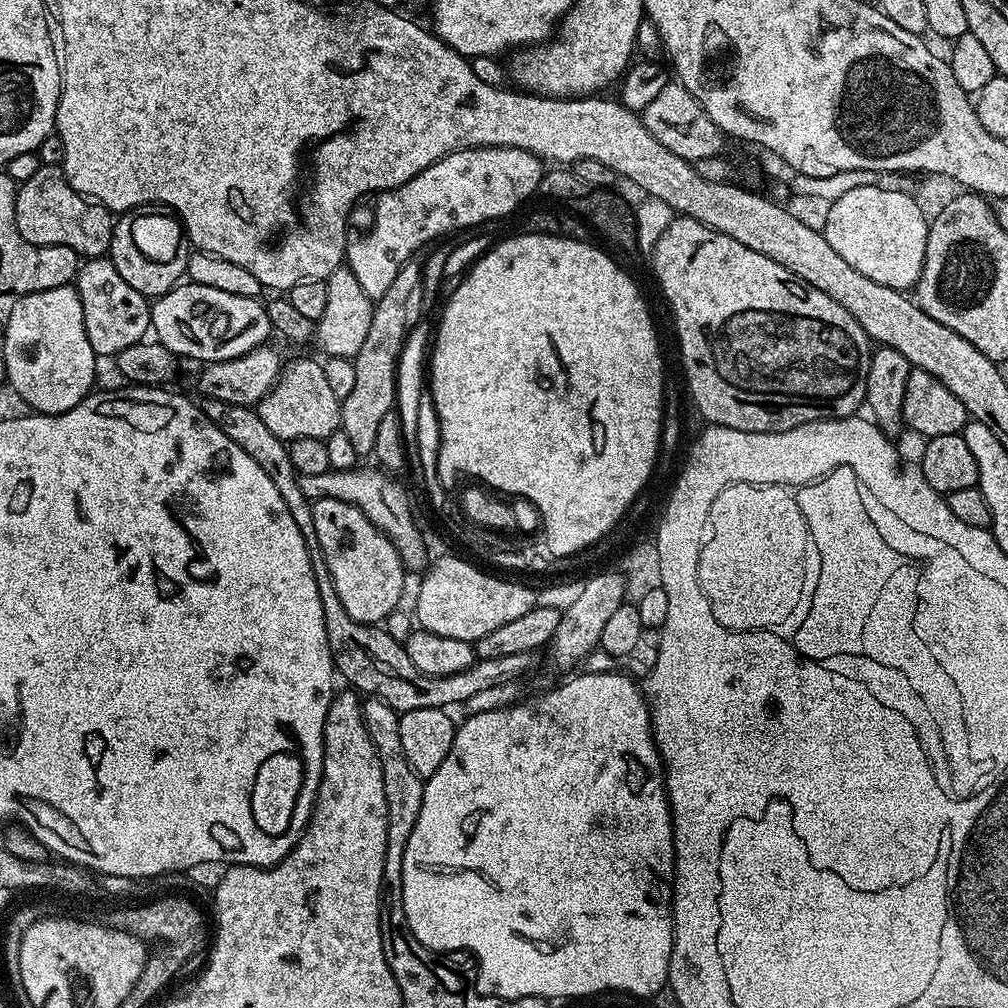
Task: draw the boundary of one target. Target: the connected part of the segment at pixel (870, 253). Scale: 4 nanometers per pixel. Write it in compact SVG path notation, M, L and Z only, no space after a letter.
M858 186L858 190L850 190L842 194L842 198L831 201L827 208L828 213L824 216L824 224L822 223L826 242L830 242L830 247L845 262L850 262L850 266L854 266L858 274L866 274L866 278L871 278L881 286L890 286L899 292L907 293L915 289L926 258L926 238L930 223L918 208L915 195L904 190L895 192L874 186Z

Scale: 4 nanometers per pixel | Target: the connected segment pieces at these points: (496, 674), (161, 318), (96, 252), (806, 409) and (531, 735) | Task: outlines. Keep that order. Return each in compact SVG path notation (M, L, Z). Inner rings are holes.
M209 399L203 401L202 407L206 418L210 418L210 422L214 422L214 426L218 426L218 430L222 430L226 438L234 442L234 446L246 450L246 454L250 454L250 458L254 458L254 462L258 462L258 466L266 470L270 482L274 482L278 494L282 494L286 510L290 510L294 522L298 522L298 530L302 530L314 578L318 582L318 594L322 598L322 614L326 618L326 638L330 642L332 662L336 666L337 673L341 677L345 676L357 693L386 702L399 713L427 708L448 710L451 709L451 704L467 705L468 700L474 698L474 694L493 686L502 686L502 682L515 684L523 681L523 676L531 668L539 666L541 653L534 651L526 654L510 654L503 658L477 659L476 663L471 664L466 670L449 676L422 674L422 670L418 670L418 666L410 662L410 654L406 654L403 643L390 638L390 634L385 632L383 627L354 622L354 618L346 614L346 606L338 602L330 570L326 570L326 558L322 558L322 546L318 546L318 534L314 534L313 501L308 500L306 494L302 494L300 476L290 462L288 444L267 428L266 422L262 422L260 413L255 407Z
M181 282L171 288L164 296L155 297L152 309L151 331L155 339L172 352L176 358L185 356L188 360L211 362L214 360L233 360L250 350L261 347L267 336L273 335L268 317L268 309L257 297L242 298L242 294L226 294L223 290L213 290L211 286L198 286L191 282Z
M41 166L16 189L16 225L22 238L26 238L26 242L31 244L70 246L70 250L74 250L81 258L100 258L111 249L114 216L103 204L95 203L76 192L74 186L70 186L70 182L64 177L63 167Z
M677 215L670 222L656 247L650 252L652 268L656 271L656 280L676 315L676 336L680 339L680 360L684 363L684 376L688 379L688 392L696 403L696 408L708 419L709 425L717 424L734 430L747 432L785 432L794 426L802 426L806 422L819 420L841 420L847 416L855 416L865 407L866 378L870 374L870 362L874 351L873 341L868 339L866 330L830 294L822 294L814 286L802 282L786 266L778 266L766 254L758 254L758 250L750 250L750 246L742 246L734 238L706 226L689 216Z
M609 670L609 671L607 671L607 672L586 672L586 671L581 671L581 672L580 672L580 673L579 673L579 675L580 675L580 676L576 676L576 677L574 677L574 678L573 678L573 680L568 680L568 681L566 681L566 682L565 682L565 684L560 684L560 685L558 685L558 686L557 686L557 688L556 688L556 689L554 689L554 690L553 690L553 692L548 692L548 693L546 693L546 694L545 694L545 696L544 696L544 697L542 697L542 698L541 698L541 700L540 700L540 701L538 701L538 702L537 702L537 704L536 704L536 708L527 708L527 706L526 706L526 705L524 705L524 702L517 702L517 703L515 703L515 704L513 704L513 705L512 705L512 707L510 707L510 708L499 708L499 709L498 709L498 710L486 710L486 711L485 711L485 712L483 712L483 713L482 713L482 714L471 714L471 715L469 715L469 716L468 716L468 717L467 717L467 719L468 719L468 720L464 720L464 721L463 721L463 720L462 720L462 719L461 719L461 720L460 720L460 721L459 721L459 724L458 724L458 727L457 727L457 729L456 729L456 733L455 733L455 734L454 734L454 742L453 742L453 743L452 743L452 745L451 745L451 746L450 746L450 754L446 754L446 758L445 758L445 759L444 759L444 760L443 760L443 761L442 761L442 766L438 766L438 770L434 770L434 774L433 774L433 775L432 775L432 776L429 776L429 777L427 777L427 779L425 779L425 780L424 780L424 793L423 793L423 794L422 794L422 810L418 810L418 822L417 822L417 823L416 823L416 825L415 825L415 826L414 826L414 830L410 830L410 838L409 838L409 839L408 839L408 841L407 841L407 842L406 842L406 850L405 850L405 851L404 851L404 857L403 857L403 858L402 858L402 898L403 898L403 899L404 899L404 923L405 923L405 924L407 924L407 925L408 925L408 929L409 929L409 930L410 930L410 931L412 931L412 933L413 933L413 934L414 934L414 938L418 938L418 942L422 942L422 946L426 946L426 947L427 947L427 948L428 948L428 949L429 949L429 950L430 950L430 951L432 951L432 952L439 952L439 953L441 953L441 954L453 954L453 953L452 953L452 952L460 952L460 951L462 951L462 950L463 950L463 948L465 948L465 950L466 950L466 951L468 951L468 952L473 952L473 954L474 954L474 955L476 955L476 976L475 976L475 972L474 972L474 983L475 983L475 986L476 986L476 990L477 990L477 992L481 992L481 994L482 994L482 995L484 995L484 996L497 996L497 997L498 997L498 998L506 998L506 999L507 999L507 1000L513 1000L513 999L514 999L514 998L542 998L542 999L543 999L543 1000L546 1000L546 1001L549 1001L549 1002L555 1002L555 1000L572 1000L572 999L574 999L574 998L575 998L575 996L589 996L589 998L595 998L595 997L597 997L597 996L599 996L599 995L600 995L600 993L602 993L602 992L611 992L611 993L613 993L613 994L621 994L621 993L620 993L620 992L629 992L629 994L630 994L630 995L632 995L632 996L652 996L652 995L654 995L654 994L655 994L655 992L660 992L660 991L662 991L662 990L663 990L663 991L665 991L665 988L666 988L666 985L667 985L667 982L668 982L668 967L669 967L669 966L670 966L670 954L671 954L671 953L672 953L672 894L673 894L673 891L672 891L672 883L673 883L673 882L674 882L674 878L675 878L675 877L676 877L676 855L675 855L675 854L674 854L674 830L673 830L673 829L672 829L672 807L671 807L671 806L670 806L670 805L668 805L668 788L667 788L667 787L666 787L666 786L665 786L665 784L664 784L664 762L663 762L663 760L661 760L661 759L660 759L660 752L659 752L659 750L658 750L658 749L656 749L656 740L655 740L655 738L654 738L654 736L653 736L653 731L652 731L652 714L651 714L651 712L649 712L649 703L648 703L648 701L647 701L647 700L646 700L646 699L645 699L645 693L644 693L644 692L643 692L643 691L642 691L642 688L641 688L641 685L640 685L640 684L639 684L639 683L638 683L638 685L636 685L636 684L635 684L635 682L634 682L634 681L632 681L632 680L631 680L631 678L630 678L630 677L628 677L628 676L623 676L623 674L622 674L622 673L620 673L620 672L615 672L615 670Z

